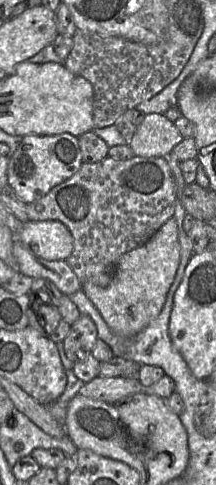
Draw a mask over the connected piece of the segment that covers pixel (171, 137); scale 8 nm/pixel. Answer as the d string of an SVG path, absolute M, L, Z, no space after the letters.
M147 114L128 145L136 156L165 157L184 137L165 114Z

